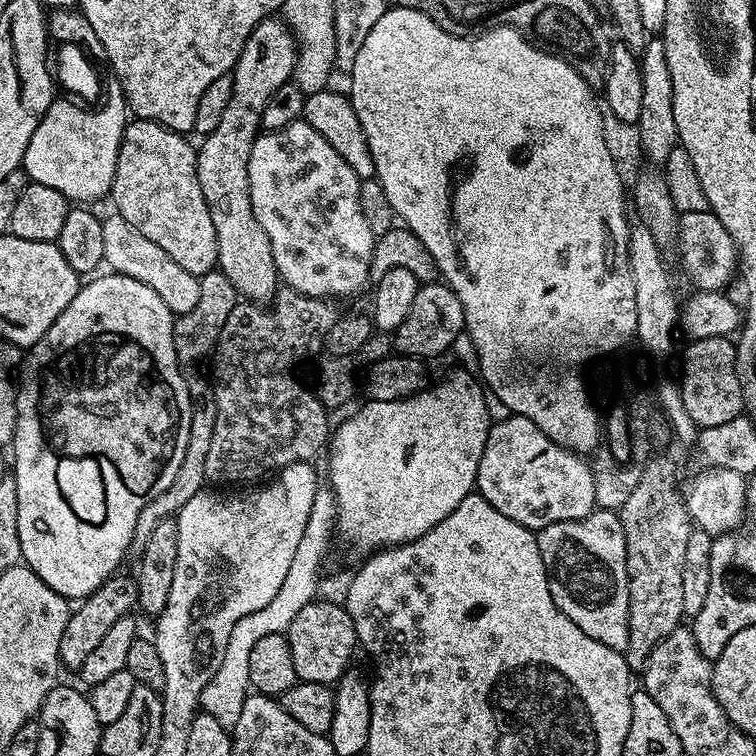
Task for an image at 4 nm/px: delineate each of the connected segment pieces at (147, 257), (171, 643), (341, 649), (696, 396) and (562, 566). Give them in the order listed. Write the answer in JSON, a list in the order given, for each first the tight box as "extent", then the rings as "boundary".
[{"extent":[102,214,200,316],"boundary":[[[118,214],[105,215],[103,222],[102,238],[106,242],[104,264],[112,267],[109,269],[115,275],[138,278],[138,282],[150,286],[150,290],[154,290],[154,294],[158,294],[158,298],[162,298],[162,302],[166,302],[168,309],[176,316],[194,310],[200,297],[200,277],[190,274],[190,270],[182,270],[182,266],[178,266],[178,262],[174,262],[162,246],[150,242],[150,238],[143,236],[139,230],[134,230],[126,218]]]},{"extent":[154,462,318,669],"boundary":[[[294,462],[281,468],[278,478],[245,491],[248,492],[245,496],[235,496],[232,490],[201,490],[176,513],[178,566],[174,570],[168,604],[155,621],[154,634],[158,656],[165,668],[220,669],[234,626],[238,626],[246,614],[262,610],[262,606],[282,590],[282,582],[286,582],[286,574],[290,574],[290,562],[294,562],[294,554],[298,554],[298,542],[302,542],[302,534],[306,534],[306,522],[318,491],[312,467],[309,462]]]},{"extent":[287,600,358,685],"boundary":[[[311,600],[298,614],[287,630],[290,642],[290,654],[294,654],[294,670],[297,681],[318,682],[335,685],[345,672],[349,671],[352,651],[358,648],[354,622],[347,608],[339,603],[331,604],[328,600]]]},{"extent":[678,336,745,429],"boundary":[[[715,336],[692,340],[689,348],[684,352],[684,373],[678,376],[682,402],[686,402],[686,414],[696,423],[697,429],[722,426],[722,422],[730,422],[738,418],[745,411],[742,385],[735,370],[736,345],[729,337]]]},{"extent":[543,510,630,653],"boundary":[[[593,510],[586,518],[554,522],[543,530],[544,536],[556,536],[554,576],[572,595],[576,605],[570,608],[572,621],[590,638],[627,653],[630,642],[630,582],[626,574],[626,534],[615,511]]]}]

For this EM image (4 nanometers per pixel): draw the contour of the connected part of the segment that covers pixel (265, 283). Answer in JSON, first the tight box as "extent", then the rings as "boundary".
{"extent":[196,18,296,306],"boundary":[[[280,18],[264,20],[252,31],[250,38],[246,38],[246,46],[240,49],[238,62],[230,73],[232,93],[222,114],[222,122],[199,141],[201,144],[198,144],[196,154],[198,182],[218,238],[218,271],[230,278],[230,286],[234,286],[237,297],[257,306],[273,300],[281,278],[274,266],[270,238],[266,238],[266,230],[258,226],[254,206],[250,206],[250,150],[254,150],[254,142],[262,131],[260,119],[262,110],[266,110],[266,102],[278,86],[293,79],[295,71],[296,37],[291,28]]]}

